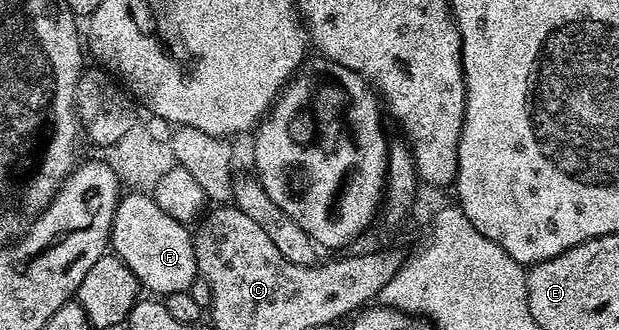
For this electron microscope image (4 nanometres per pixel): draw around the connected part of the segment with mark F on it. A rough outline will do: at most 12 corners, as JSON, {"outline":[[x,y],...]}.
{"outline":[[120,198],[110,250],[155,297],[190,291],[188,224]]}

